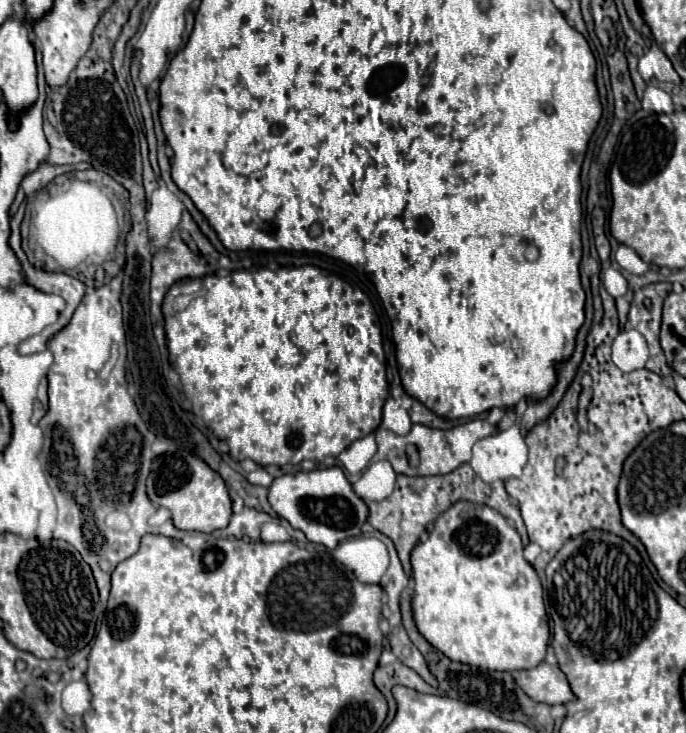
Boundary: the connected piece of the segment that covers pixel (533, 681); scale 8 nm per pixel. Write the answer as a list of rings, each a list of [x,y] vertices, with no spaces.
[[[541,662],[539,666],[531,670],[515,672],[515,682],[523,688],[523,692],[545,704],[567,704],[575,700],[567,676],[561,672],[559,666],[549,666],[547,662]]]

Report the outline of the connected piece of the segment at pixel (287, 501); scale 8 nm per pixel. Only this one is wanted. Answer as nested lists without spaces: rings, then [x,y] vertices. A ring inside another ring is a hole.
[[[339,466],[283,474],[275,478],[273,484],[269,486],[269,504],[295,530],[301,530],[311,542],[323,544],[327,548],[335,548],[345,538],[359,536],[361,526],[367,520],[365,502],[353,492],[351,484],[347,482]]]

